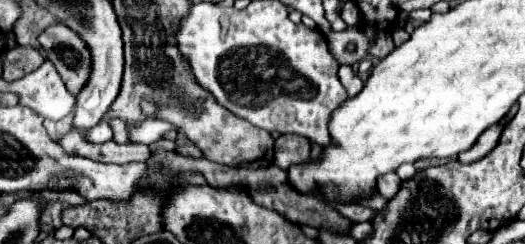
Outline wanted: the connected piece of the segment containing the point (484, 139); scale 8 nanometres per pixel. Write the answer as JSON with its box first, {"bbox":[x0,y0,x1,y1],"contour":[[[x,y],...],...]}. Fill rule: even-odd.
{"bbox":[458,124,502,164],"contour":[[[494,124],[494,126],[486,128],[470,150],[466,150],[464,154],[458,154],[458,160],[462,164],[472,164],[472,162],[482,160],[484,156],[488,156],[496,148],[496,144],[500,142],[500,136],[502,136],[502,126],[500,124]]]}

